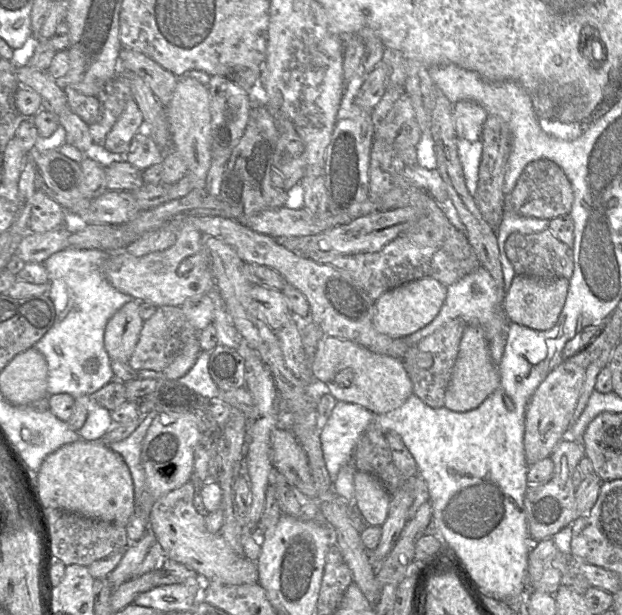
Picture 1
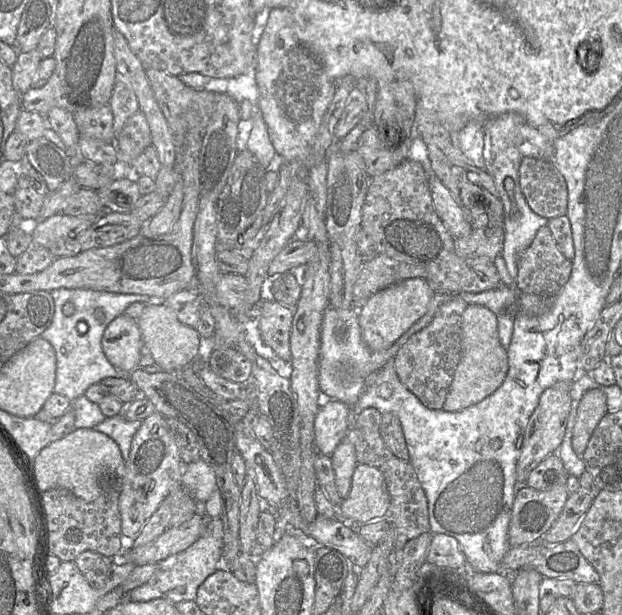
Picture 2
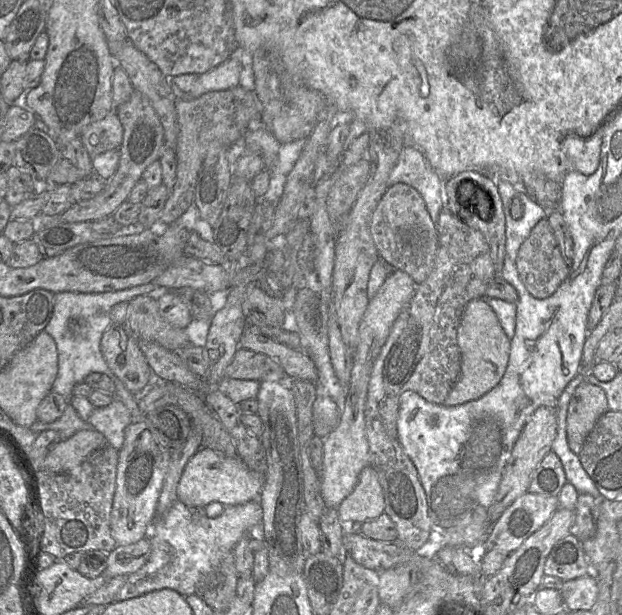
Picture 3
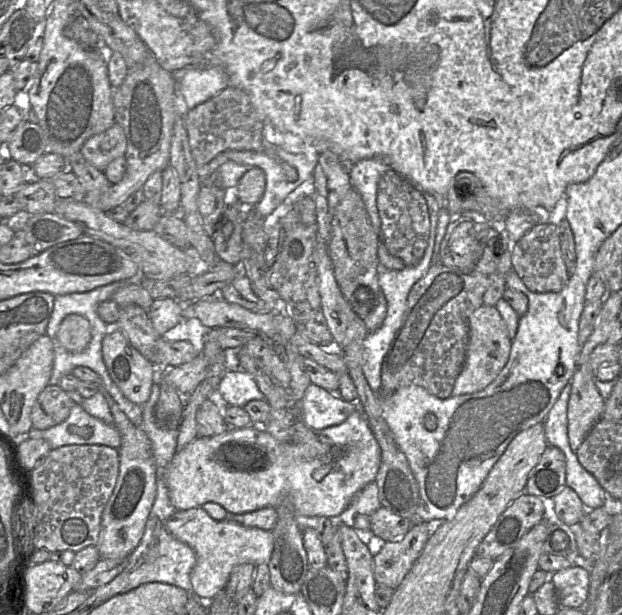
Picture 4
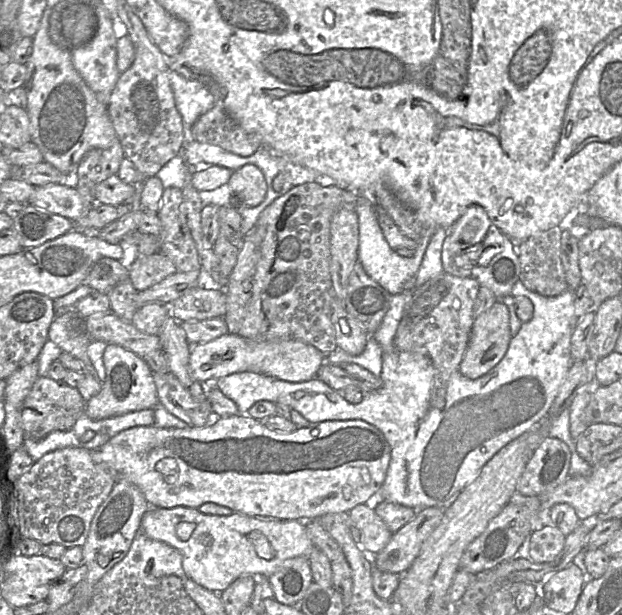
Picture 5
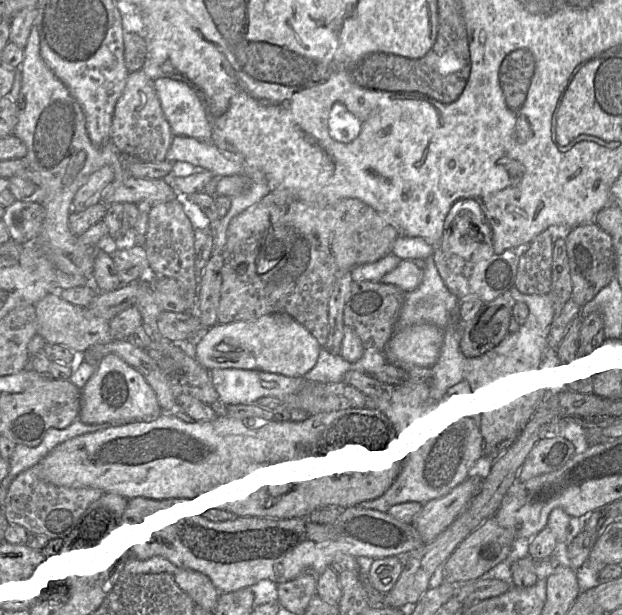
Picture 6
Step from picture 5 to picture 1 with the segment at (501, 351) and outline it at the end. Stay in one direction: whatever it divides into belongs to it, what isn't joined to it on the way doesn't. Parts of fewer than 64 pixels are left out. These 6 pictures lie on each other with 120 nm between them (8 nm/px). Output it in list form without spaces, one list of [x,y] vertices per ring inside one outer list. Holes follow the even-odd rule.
[[[467,325],[459,346],[451,378],[444,397],[444,407],[454,412],[468,412],[479,407],[500,386],[498,367],[493,363],[483,330]]]

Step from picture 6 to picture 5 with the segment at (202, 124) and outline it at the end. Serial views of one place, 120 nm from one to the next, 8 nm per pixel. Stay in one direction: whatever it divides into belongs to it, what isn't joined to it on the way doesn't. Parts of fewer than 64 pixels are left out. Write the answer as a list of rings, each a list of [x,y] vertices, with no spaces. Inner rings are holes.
[[[169,72],[175,105],[187,130],[215,105],[215,97],[203,83]]]

